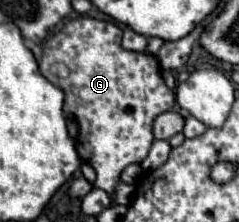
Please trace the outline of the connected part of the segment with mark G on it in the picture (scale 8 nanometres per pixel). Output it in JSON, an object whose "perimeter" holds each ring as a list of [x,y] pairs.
{"perimeter":[[[91,17],[73,19],[61,31],[57,31],[53,37],[45,41],[43,57],[39,63],[41,75],[65,93],[63,111],[71,115],[79,125],[77,153],[83,161],[87,161],[97,171],[95,187],[107,193],[113,193],[115,185],[121,179],[121,171],[127,165],[141,163],[147,157],[149,147],[153,143],[153,131],[151,131],[153,119],[159,113],[171,111],[175,107],[175,95],[161,77],[161,67],[157,57],[151,53],[135,53],[123,49],[121,35],[123,31],[111,21],[101,21]]]}

